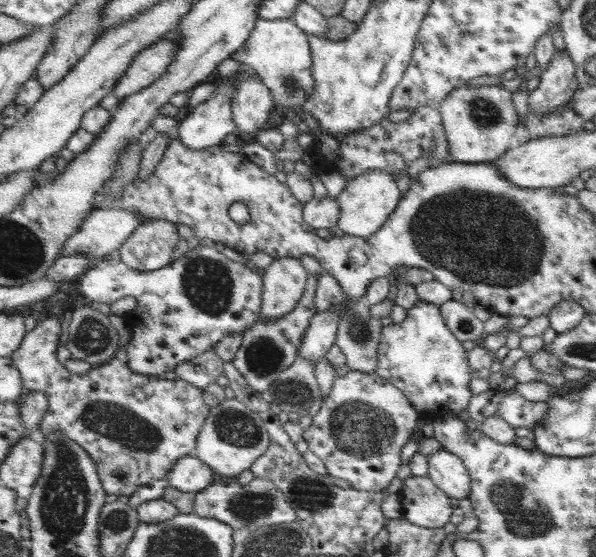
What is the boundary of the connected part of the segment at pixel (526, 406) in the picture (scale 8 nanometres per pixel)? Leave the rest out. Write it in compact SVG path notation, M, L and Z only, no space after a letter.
M513 391L501 398L501 403L497 407L492 419L501 418L511 427L526 427L529 429L540 426L540 421L548 410L548 404L545 401L528 401Z

